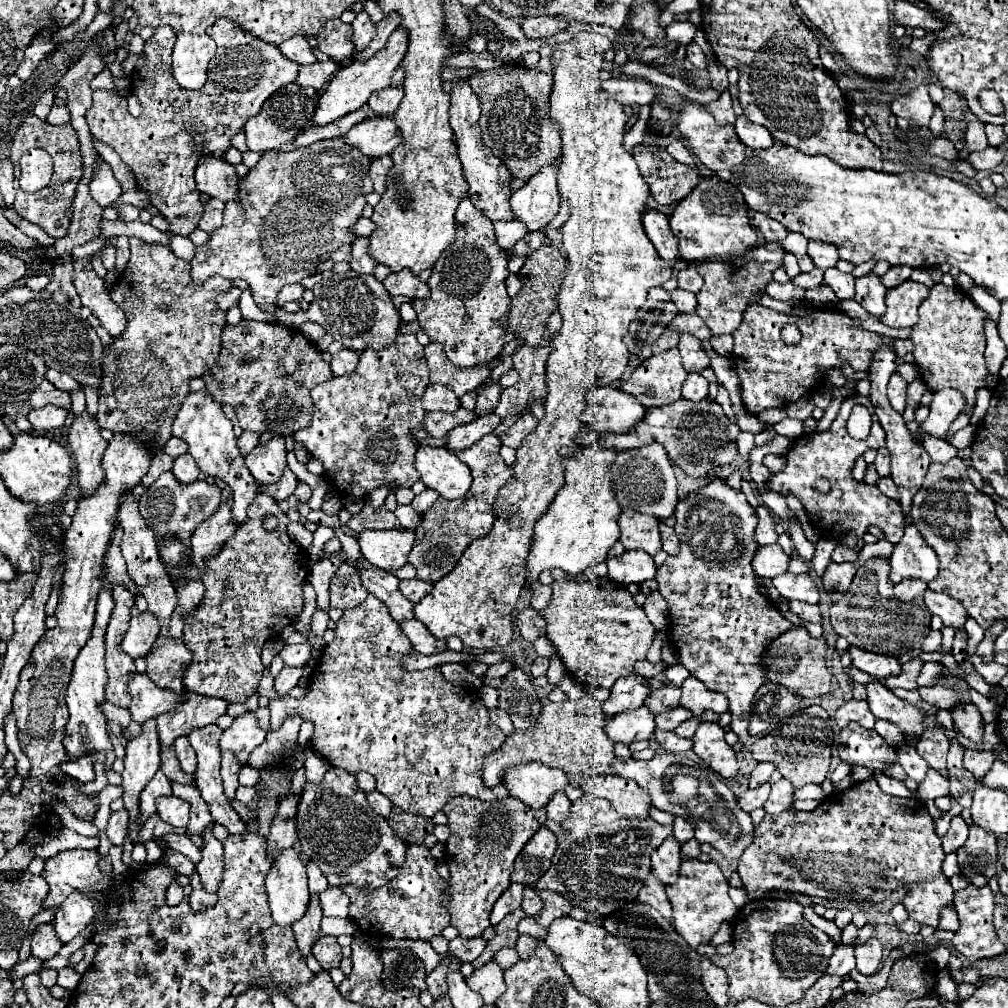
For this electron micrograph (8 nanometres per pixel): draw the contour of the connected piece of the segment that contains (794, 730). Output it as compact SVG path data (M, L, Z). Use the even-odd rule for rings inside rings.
M815 704L781 720L773 732L755 740L751 744L751 754L757 762L775 764L783 778L787 778L795 788L801 788L805 784L821 784L827 778L831 744L827 744L825 740L833 740L831 718L825 708Z

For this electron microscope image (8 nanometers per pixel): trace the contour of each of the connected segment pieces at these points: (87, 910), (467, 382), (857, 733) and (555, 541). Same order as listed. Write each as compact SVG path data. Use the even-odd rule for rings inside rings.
M73 892L65 898L65 902L59 906L53 926L63 944L71 942L89 922L97 916L97 902L89 900L89 896L81 892Z
M431 342L425 346L425 360L429 366L429 382L447 386L459 398L469 390L481 386L491 374L489 366L481 366L481 370L461 370L453 366L439 342Z
M849 724L839 736L839 758L849 766L865 766L881 770L895 780L905 780L905 770L899 764L897 748L887 744L875 730L865 730L859 724Z
M583 446L573 456L563 458L565 484L555 494L549 510L537 520L529 556L525 560L525 588L533 588L543 570L563 570L569 578L585 572L589 566L605 562L609 548L619 538L617 518L621 508L613 500L609 482L609 466L615 450L599 446Z

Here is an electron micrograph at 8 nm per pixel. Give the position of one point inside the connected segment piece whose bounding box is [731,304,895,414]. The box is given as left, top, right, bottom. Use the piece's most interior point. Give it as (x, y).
(773, 374)

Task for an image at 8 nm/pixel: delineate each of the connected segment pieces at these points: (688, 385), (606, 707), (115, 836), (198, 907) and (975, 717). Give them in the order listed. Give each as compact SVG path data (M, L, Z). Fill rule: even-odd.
M687 374L687 380L683 382L683 398L699 402L707 398L707 380L701 374Z
M629 676L629 678L619 678L615 686L611 688L611 696L603 704L603 714L613 716L617 712L627 712L643 706L645 698L649 692L641 684L639 676Z
M113 812L109 818L109 826L107 826L107 838L113 846L121 846L127 834L127 822L129 822L129 814L121 812Z
M197 874L191 876L191 886L193 886L193 892L191 892L191 910L193 912L201 912L205 908L211 908L217 904L217 896L215 894L207 894L203 888L201 888L201 880Z
M967 702L967 704L959 704L955 708L951 708L951 716L953 722L957 724L959 732L969 738L973 744L983 744L983 732L985 732L985 724L981 718L981 712L977 710L975 704Z

